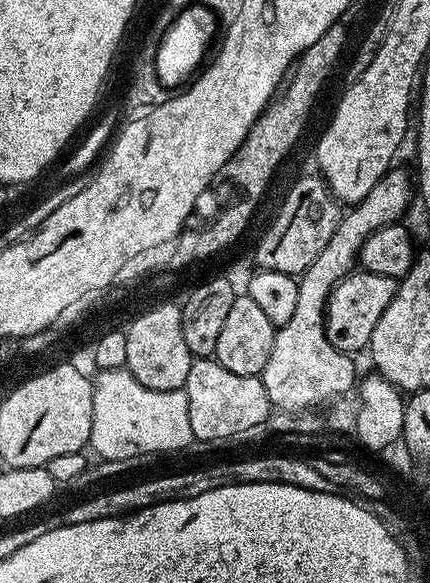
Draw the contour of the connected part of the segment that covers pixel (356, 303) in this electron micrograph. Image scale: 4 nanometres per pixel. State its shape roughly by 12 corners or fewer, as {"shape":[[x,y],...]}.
{"shape":[[354,270],[333,287],[325,333],[339,351],[368,349],[398,281]]}

